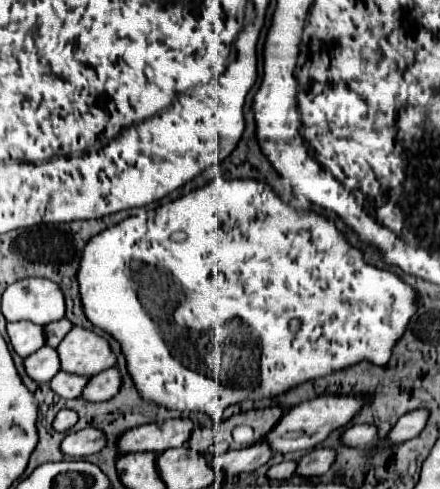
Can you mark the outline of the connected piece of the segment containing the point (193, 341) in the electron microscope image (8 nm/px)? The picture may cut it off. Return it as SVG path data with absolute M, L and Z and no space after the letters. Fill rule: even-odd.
M217 177L209 185L195 189L175 200L160 205L155 202L143 206L137 210L137 215L127 217L121 223L107 227L105 231L91 237L81 251L77 283L87 321L119 341L121 353L127 363L127 371L131 375L133 385L137 387L139 397L171 411L205 413L213 421L217 421L223 415L223 411L231 405L237 405L241 401L273 399L279 393L287 393L307 381L327 377L335 371L347 369L361 361L385 365L391 357L393 347L403 337L411 317L417 313L417 295L419 295L411 285L403 283L397 273L383 271L367 263L363 259L363 251L353 247L345 239L343 231L339 231L329 217L323 217L321 213L315 211L291 207L263 181L257 179L227 181L223 177ZM295 317L301 319L301 329L293 333L289 329L289 321ZM225 319L229 319L229 337L223 337L221 331Z

